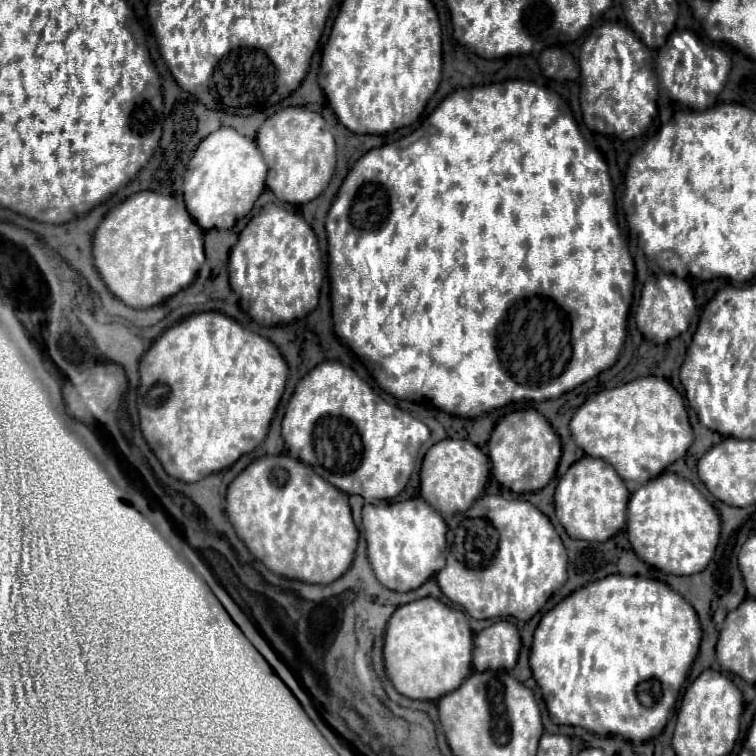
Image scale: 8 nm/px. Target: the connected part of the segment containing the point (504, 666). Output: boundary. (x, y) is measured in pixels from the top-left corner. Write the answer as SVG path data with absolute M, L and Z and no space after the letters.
M495 622L475 634L473 668L485 670L511 670L517 664L521 638L511 622Z

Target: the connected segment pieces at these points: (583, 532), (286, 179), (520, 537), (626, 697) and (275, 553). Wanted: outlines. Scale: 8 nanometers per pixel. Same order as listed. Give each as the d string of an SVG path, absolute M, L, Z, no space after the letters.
M583 456L567 470L565 476L559 478L555 488L555 514L571 538L605 542L625 526L627 500L629 490L611 464L599 458Z
M289 106L269 116L257 132L257 146L269 166L267 188L283 202L305 204L315 200L329 184L335 170L335 140L321 114Z
M487 494L487 496L481 496L467 512L461 512L461 514L455 514L455 516L447 518L447 526L449 526L449 530L451 530L453 538L451 538L451 546L449 546L449 554L447 554L447 564L445 564L445 568L437 574L437 584L439 584L441 592L443 592L453 604L461 606L461 608L463 608L469 616L473 616L475 620L507 618L507 616L513 616L513 618L517 618L517 620L529 620L529 618L533 618L533 616L543 608L543 604L549 600L549 596L551 596L555 590L559 590L559 588L565 584L565 580L567 580L567 552L565 552L565 546L563 546L559 534L555 532L553 524L549 522L549 518L547 518L541 510L537 510L531 502L527 502L527 500L505 500L505 498L501 498L501 496L491 496L491 494Z
M611 574L603 580L591 582L579 590L575 590L573 594L569 594L567 598L563 598L553 610L549 610L533 636L533 646L531 646L531 656L529 656L529 664L531 664L531 672L535 682L539 684L549 716L555 724L571 724L571 726L581 726L589 732L595 734L619 734L625 740L631 740L635 744L647 742L651 738L655 738L667 724L669 712L673 710L675 702L677 702L677 694L687 678L687 672L699 652L699 642L701 642L701 626L697 620L697 614L693 610L693 606L679 596L677 592L673 592L671 588L667 588L667 584L663 584L658 580L647 580L647 578L639 578L639 576L621 576L621 574Z
M289 454L251 462L229 484L225 510L249 552L279 576L331 584L353 560L359 532L351 518L349 496Z

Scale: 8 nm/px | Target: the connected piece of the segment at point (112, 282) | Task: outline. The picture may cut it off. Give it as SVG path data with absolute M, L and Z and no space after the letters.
M143 190L123 200L103 218L93 236L93 258L107 288L119 300L131 308L151 308L193 282L205 260L203 230L189 216L182 197Z

